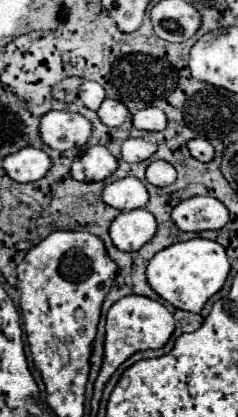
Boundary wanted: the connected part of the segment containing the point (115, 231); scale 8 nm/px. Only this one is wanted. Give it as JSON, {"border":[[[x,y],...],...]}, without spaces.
{"border":[[[147,209],[121,211],[111,223],[111,239],[121,251],[139,251],[157,233],[157,219]]]}

